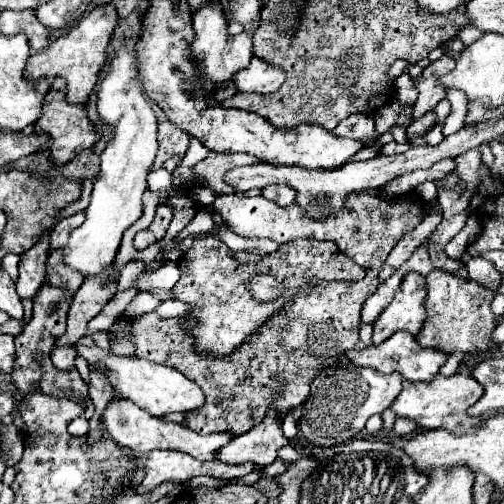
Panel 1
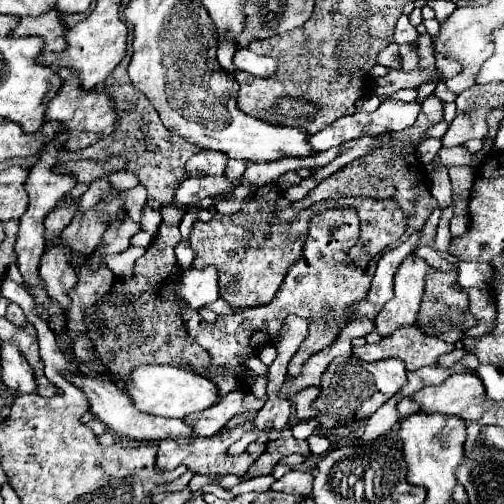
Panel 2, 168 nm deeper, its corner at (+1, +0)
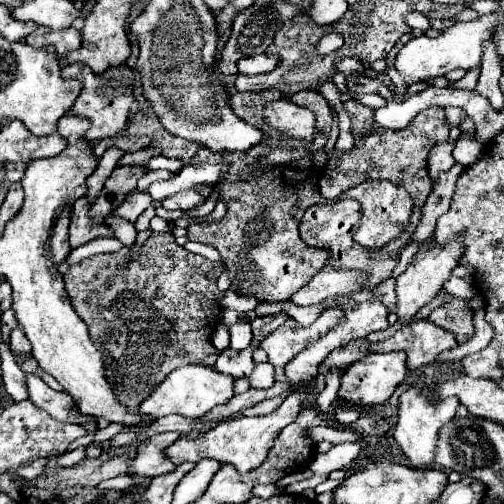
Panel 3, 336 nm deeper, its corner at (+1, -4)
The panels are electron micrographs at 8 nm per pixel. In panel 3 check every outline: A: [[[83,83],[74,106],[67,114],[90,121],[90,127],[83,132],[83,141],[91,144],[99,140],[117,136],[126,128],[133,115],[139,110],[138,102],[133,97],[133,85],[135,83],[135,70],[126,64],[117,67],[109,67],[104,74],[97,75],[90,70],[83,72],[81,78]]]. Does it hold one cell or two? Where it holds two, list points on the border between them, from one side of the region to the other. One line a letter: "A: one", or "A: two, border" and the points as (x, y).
A: one

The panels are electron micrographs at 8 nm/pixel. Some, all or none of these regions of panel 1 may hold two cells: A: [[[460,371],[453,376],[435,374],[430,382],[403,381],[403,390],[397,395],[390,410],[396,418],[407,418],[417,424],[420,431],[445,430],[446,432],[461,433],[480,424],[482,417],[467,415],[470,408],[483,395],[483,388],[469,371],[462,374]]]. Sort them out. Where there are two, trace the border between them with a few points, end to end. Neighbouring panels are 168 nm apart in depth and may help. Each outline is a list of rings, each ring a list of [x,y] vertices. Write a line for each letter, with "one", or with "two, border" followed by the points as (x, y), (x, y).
A: one

